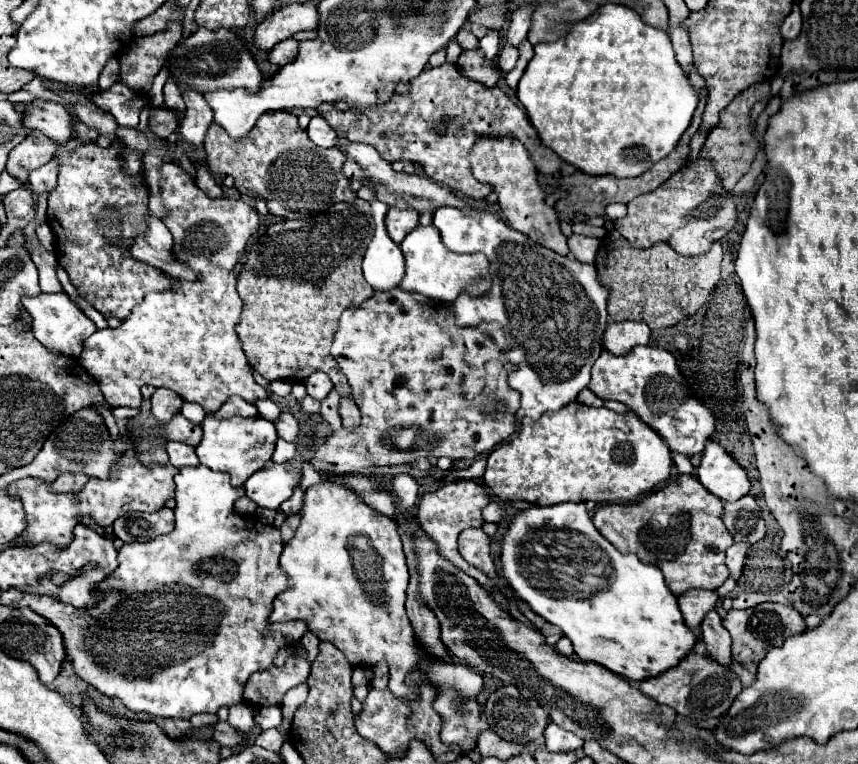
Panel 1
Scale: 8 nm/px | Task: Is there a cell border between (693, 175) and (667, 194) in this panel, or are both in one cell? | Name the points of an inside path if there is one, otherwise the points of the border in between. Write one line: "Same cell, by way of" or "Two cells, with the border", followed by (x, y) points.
Same cell, by way of (685, 182), (691, 187), (695, 194)

